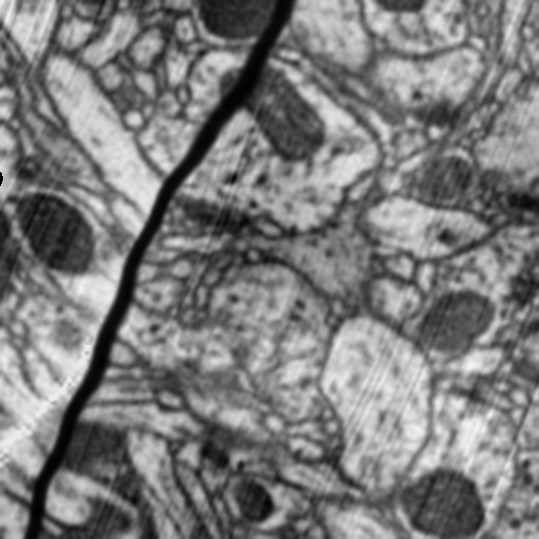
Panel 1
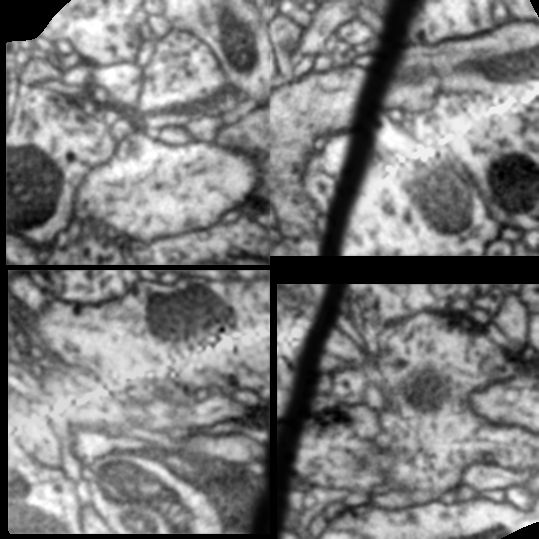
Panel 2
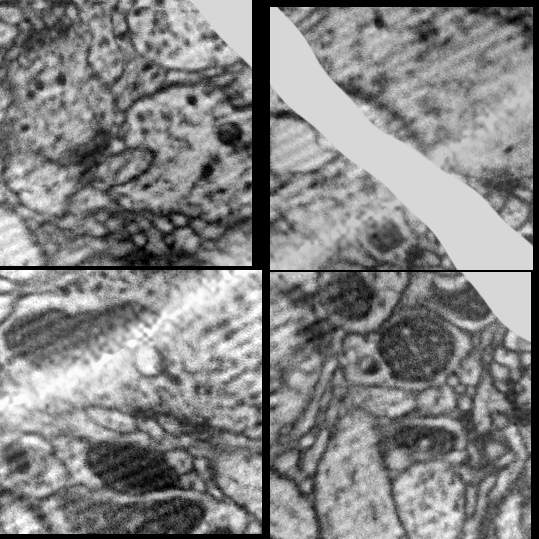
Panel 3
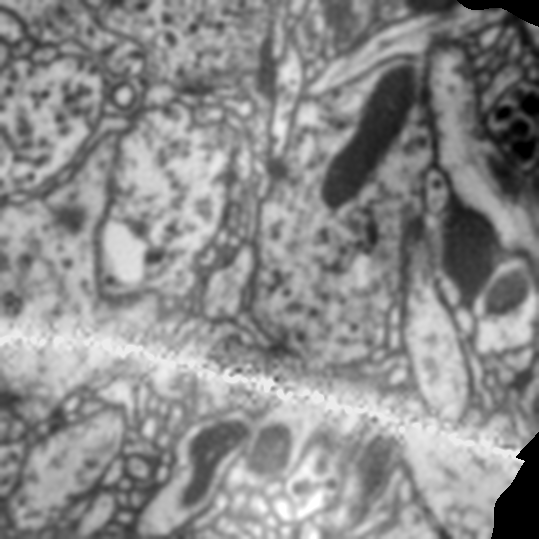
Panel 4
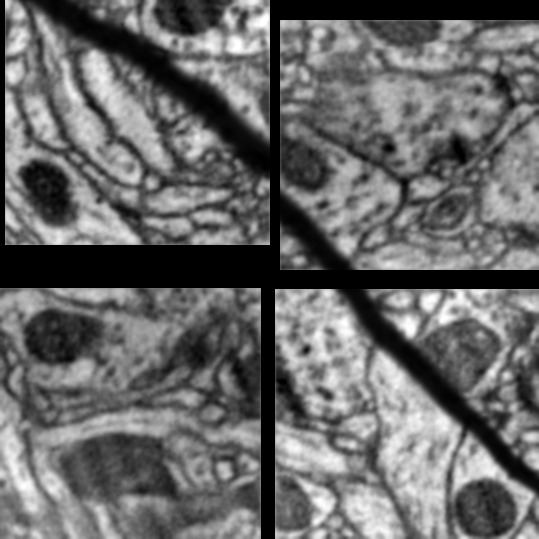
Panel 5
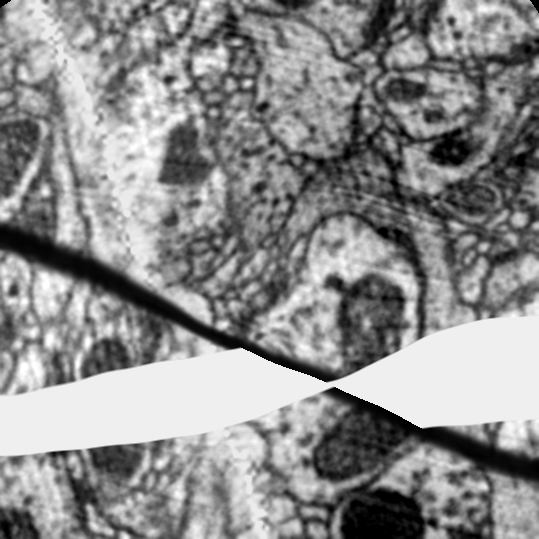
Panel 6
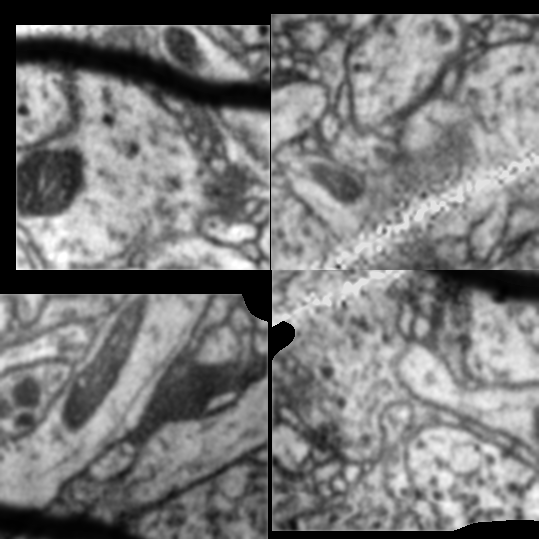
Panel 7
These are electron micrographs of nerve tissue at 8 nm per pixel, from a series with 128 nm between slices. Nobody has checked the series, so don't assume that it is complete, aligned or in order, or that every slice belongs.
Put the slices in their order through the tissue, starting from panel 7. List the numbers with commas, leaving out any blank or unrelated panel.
7, 4, 3, 5, 1, 6, 2

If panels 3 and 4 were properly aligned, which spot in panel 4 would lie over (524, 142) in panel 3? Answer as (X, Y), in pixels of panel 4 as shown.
(81, 459)

